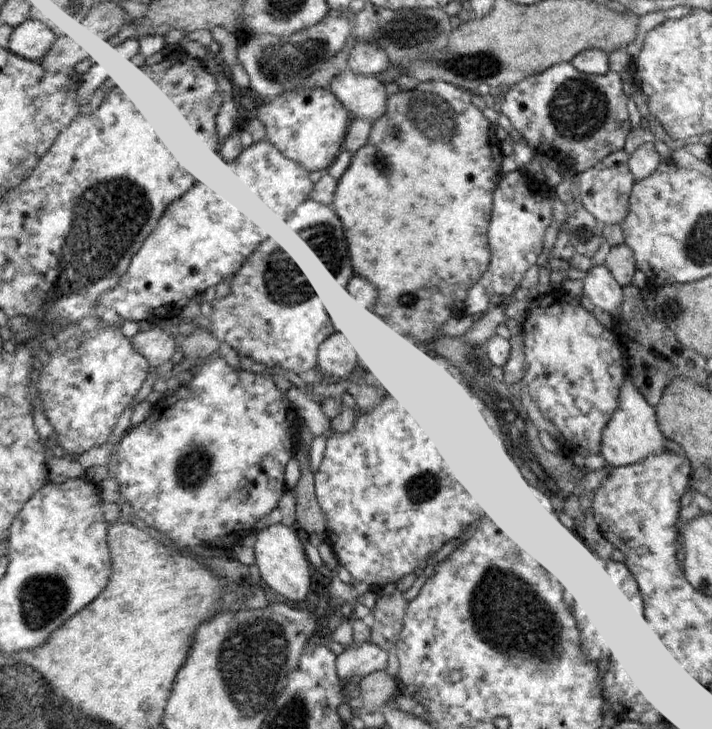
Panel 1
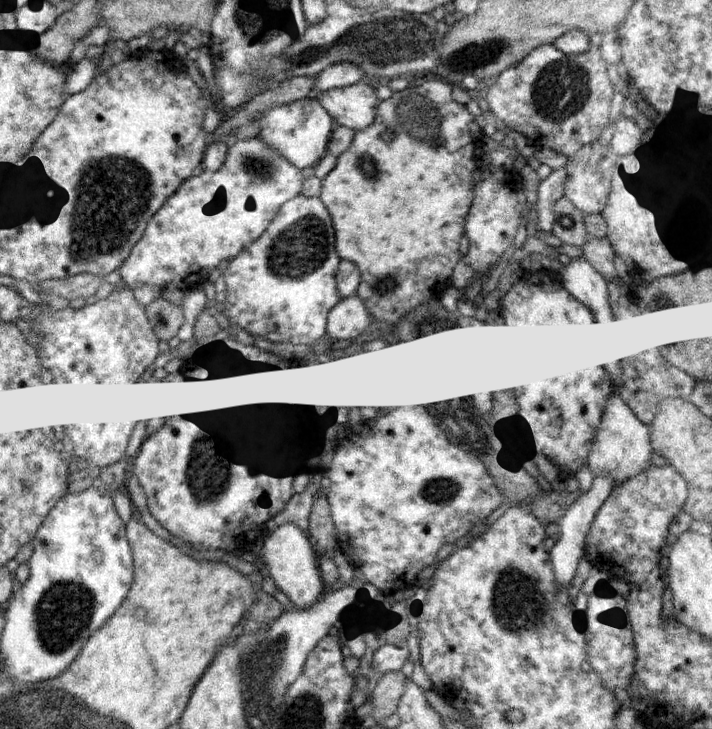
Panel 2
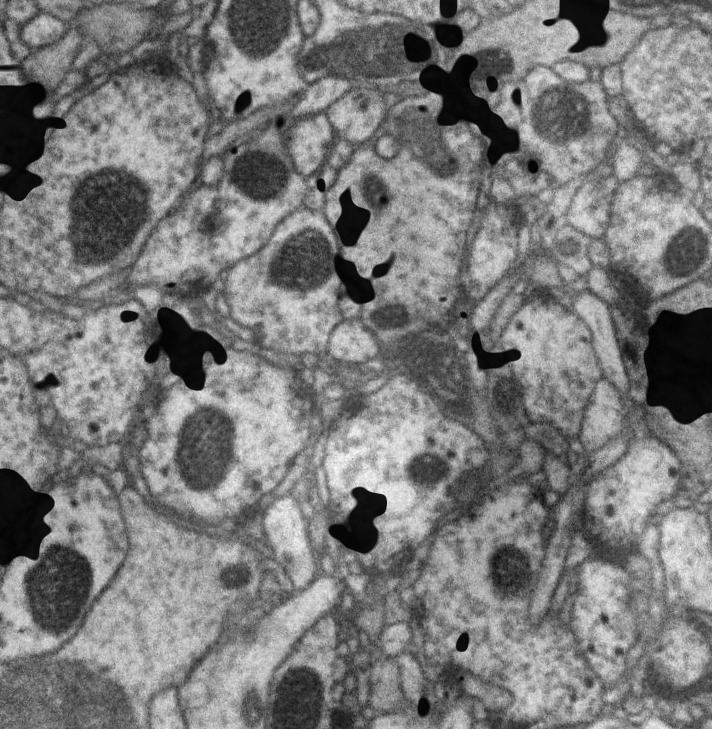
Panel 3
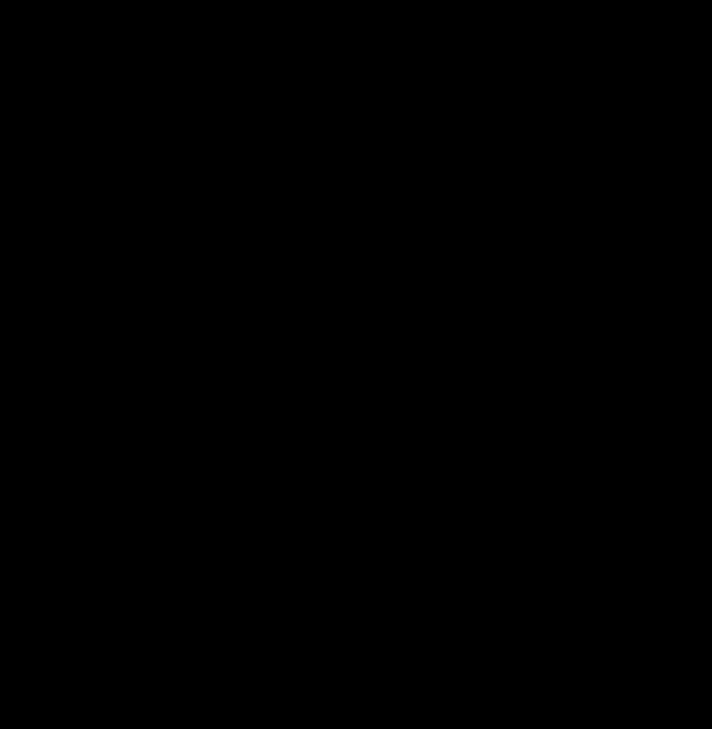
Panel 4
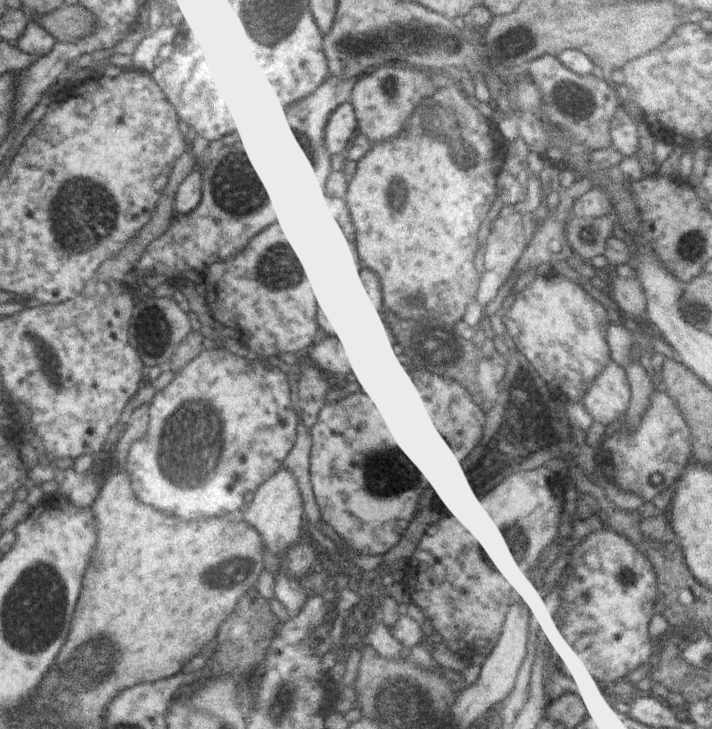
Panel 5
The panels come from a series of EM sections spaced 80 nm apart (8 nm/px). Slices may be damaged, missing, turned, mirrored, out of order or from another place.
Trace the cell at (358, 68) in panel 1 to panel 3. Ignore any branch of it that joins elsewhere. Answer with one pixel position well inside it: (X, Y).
(217, 226)

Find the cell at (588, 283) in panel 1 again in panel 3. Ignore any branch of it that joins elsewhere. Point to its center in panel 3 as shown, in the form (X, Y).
(592, 309)

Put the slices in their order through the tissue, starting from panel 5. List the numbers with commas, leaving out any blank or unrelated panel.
5, 3, 2, 1

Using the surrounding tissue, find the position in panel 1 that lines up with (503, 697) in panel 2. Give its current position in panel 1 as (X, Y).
(483, 698)

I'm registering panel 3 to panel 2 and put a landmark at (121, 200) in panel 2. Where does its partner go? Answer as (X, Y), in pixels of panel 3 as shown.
(123, 213)

